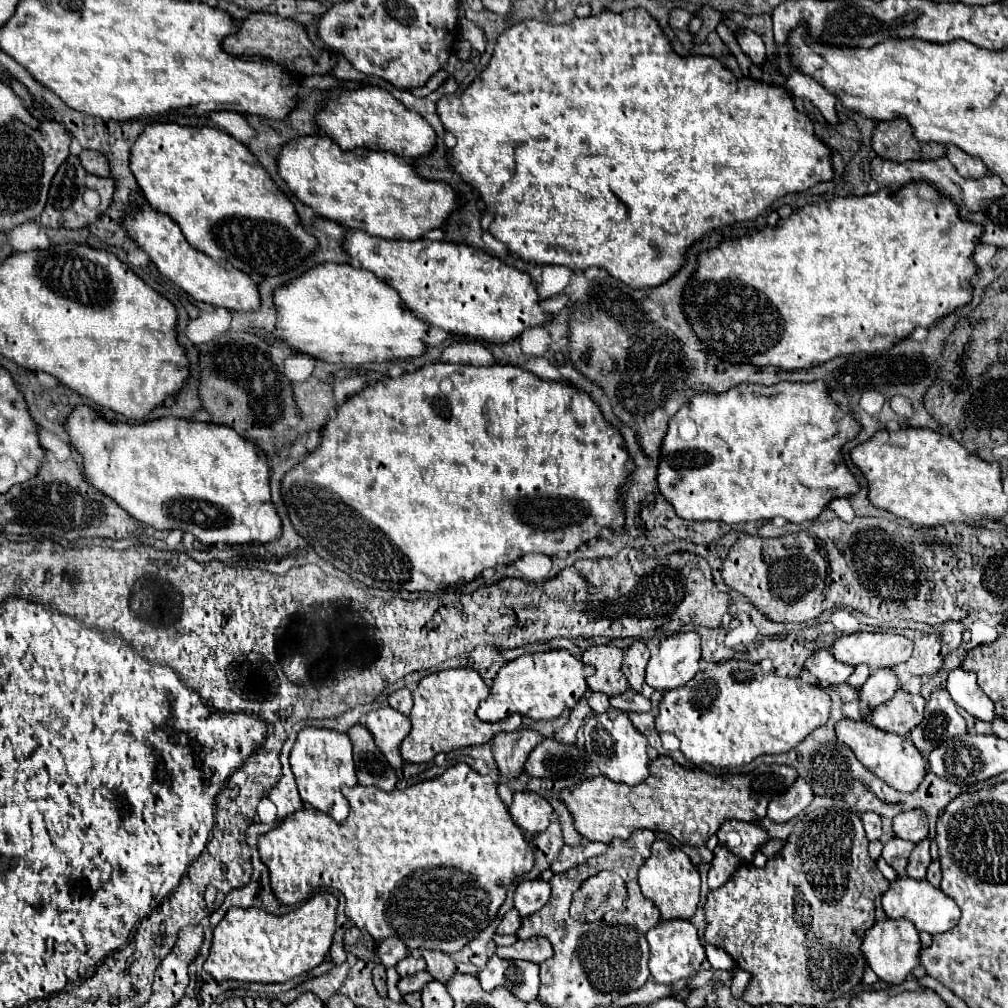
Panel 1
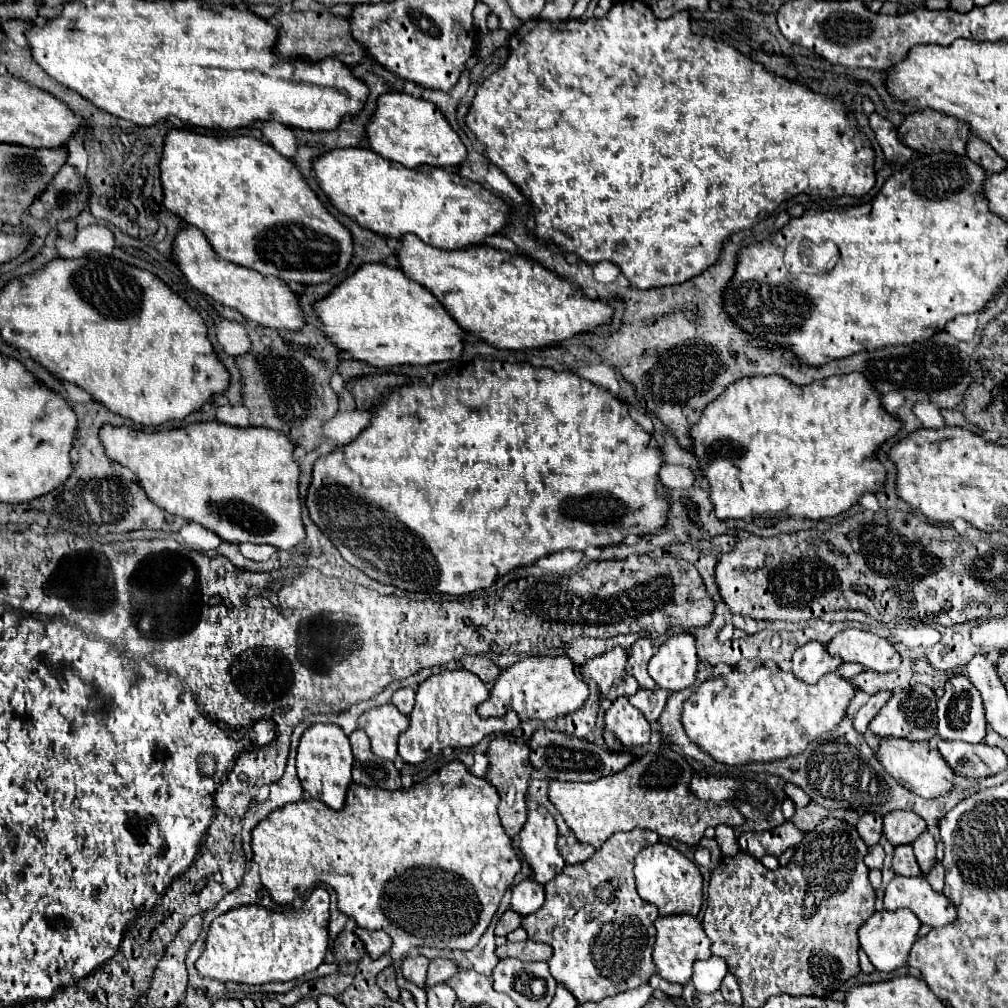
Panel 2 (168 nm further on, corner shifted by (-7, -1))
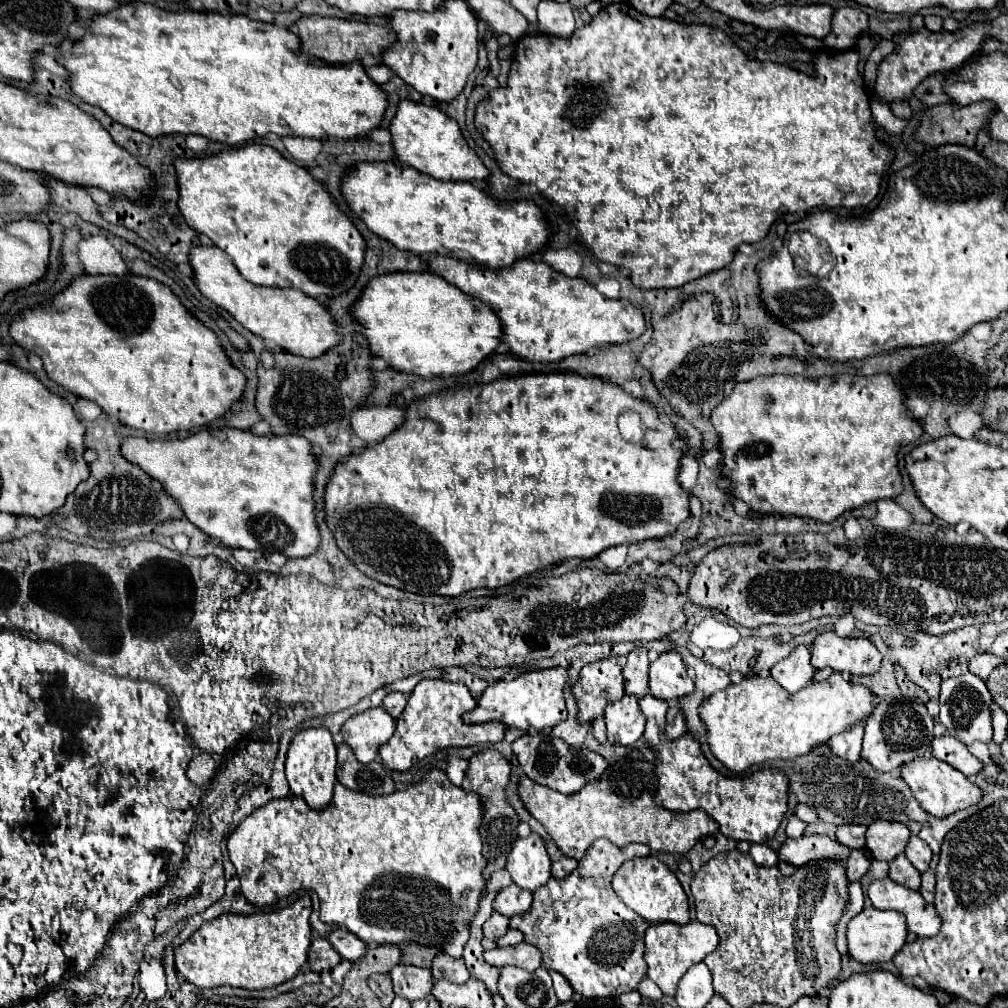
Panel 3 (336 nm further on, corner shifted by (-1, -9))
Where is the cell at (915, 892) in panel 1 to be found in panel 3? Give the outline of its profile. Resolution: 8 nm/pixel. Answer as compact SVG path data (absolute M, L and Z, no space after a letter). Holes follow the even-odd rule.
M890 878L876 880L868 886L868 898L878 910L896 910L906 916L906 926L916 936L936 936L942 926L934 904L928 904L920 892L898 886Z

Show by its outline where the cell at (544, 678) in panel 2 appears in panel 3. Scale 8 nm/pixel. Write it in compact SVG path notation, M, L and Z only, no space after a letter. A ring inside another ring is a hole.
M564 668L534 670L520 674L512 680L498 680L482 692L478 706L472 712L464 714L464 722L482 724L488 720L500 720L510 728L520 728L526 732L540 732L544 728L552 728L558 722L566 720L566 700L564 700L566 682L568 672Z

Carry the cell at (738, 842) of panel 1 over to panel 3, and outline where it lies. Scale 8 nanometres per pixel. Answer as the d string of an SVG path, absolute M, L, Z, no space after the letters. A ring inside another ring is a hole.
M800 836L796 840L786 838L786 842L776 850L778 858L794 864L794 866L802 866L808 864L812 860L828 860L828 858L838 858L844 860L850 856L850 848L844 848L840 842L828 838L828 836Z

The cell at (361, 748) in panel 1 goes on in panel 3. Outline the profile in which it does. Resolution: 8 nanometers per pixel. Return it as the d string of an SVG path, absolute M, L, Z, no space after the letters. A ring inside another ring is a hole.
M348 744L338 746L338 782L350 790L364 794L392 794L394 780L380 760L360 764Z

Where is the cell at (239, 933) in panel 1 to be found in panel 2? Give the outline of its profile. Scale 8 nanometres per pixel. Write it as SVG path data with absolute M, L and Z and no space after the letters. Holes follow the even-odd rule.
M316 888L298 910L272 912L258 904L232 908L210 924L196 970L206 978L242 984L288 982L312 972L324 962L328 952L328 906L328 892Z

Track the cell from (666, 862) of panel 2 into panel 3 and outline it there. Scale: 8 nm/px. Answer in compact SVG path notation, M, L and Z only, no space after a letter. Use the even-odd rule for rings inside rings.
M646 856L646 858L632 858L620 866L620 870L614 876L612 888L616 890L618 898L638 912L648 922L676 922L676 924L688 924L690 922L690 910L688 910L688 898L676 878L676 874L658 858Z

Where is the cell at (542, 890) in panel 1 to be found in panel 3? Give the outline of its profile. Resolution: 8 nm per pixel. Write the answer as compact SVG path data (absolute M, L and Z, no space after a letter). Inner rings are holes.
M516 884L502 888L494 900L494 910L502 916L508 916L508 918L528 912L530 906L532 906L532 892L520 888Z

